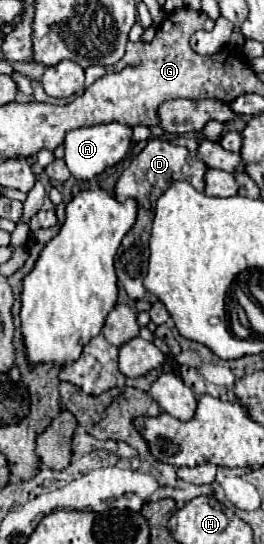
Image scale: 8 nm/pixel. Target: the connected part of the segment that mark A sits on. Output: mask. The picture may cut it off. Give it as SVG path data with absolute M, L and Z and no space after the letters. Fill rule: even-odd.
M117 121L69 131L65 137L65 163L71 171L71 175L77 181L91 181L93 177L103 173L107 167L113 167L115 163L119 163L129 151L131 135L133 135L133 129L129 125L121 125Z

